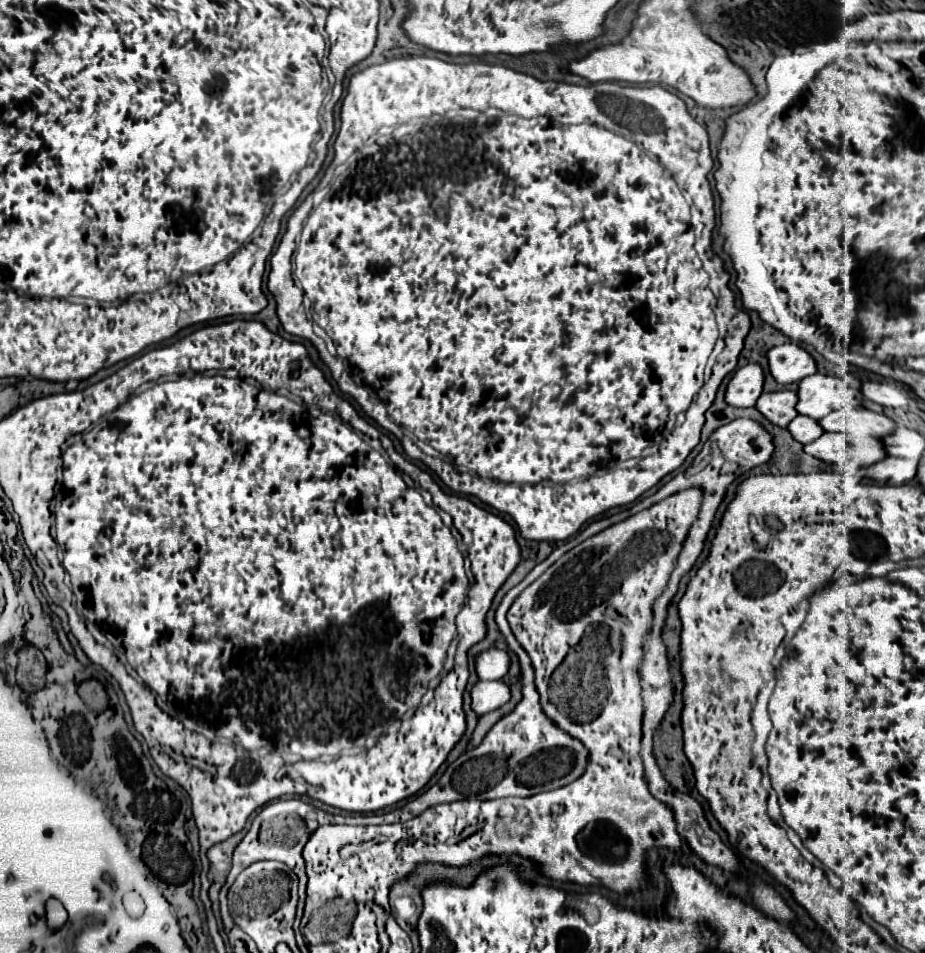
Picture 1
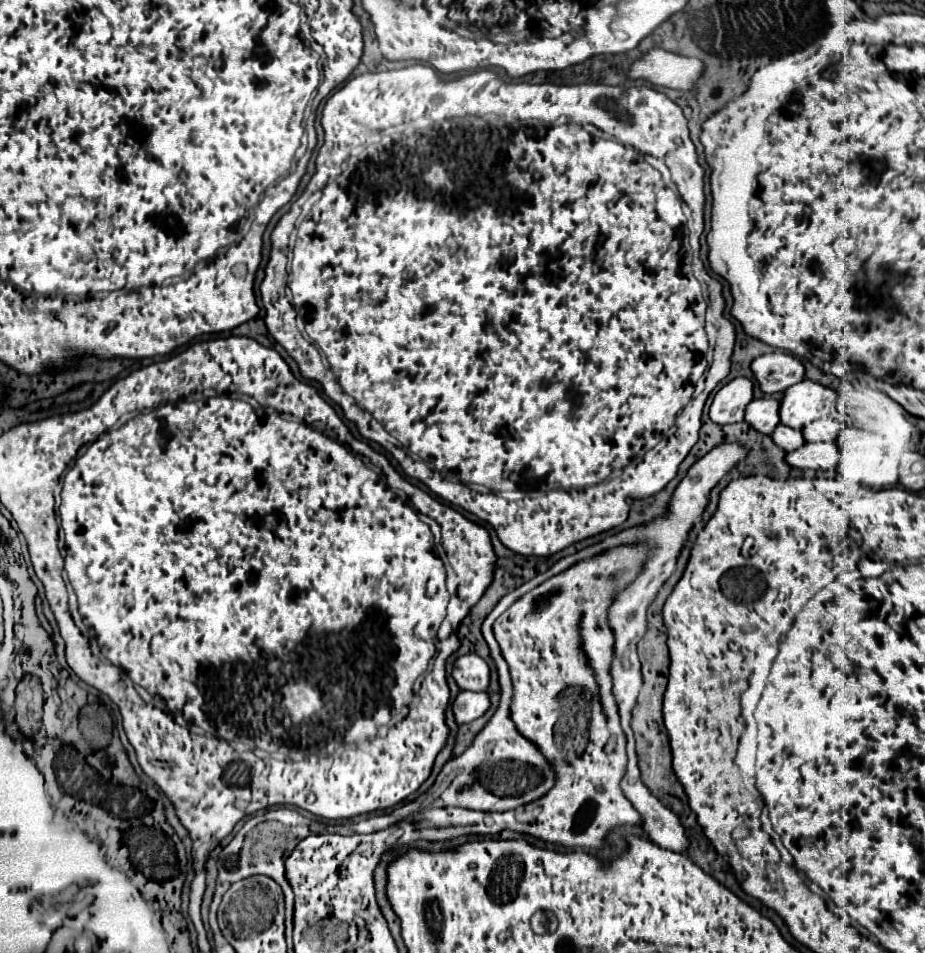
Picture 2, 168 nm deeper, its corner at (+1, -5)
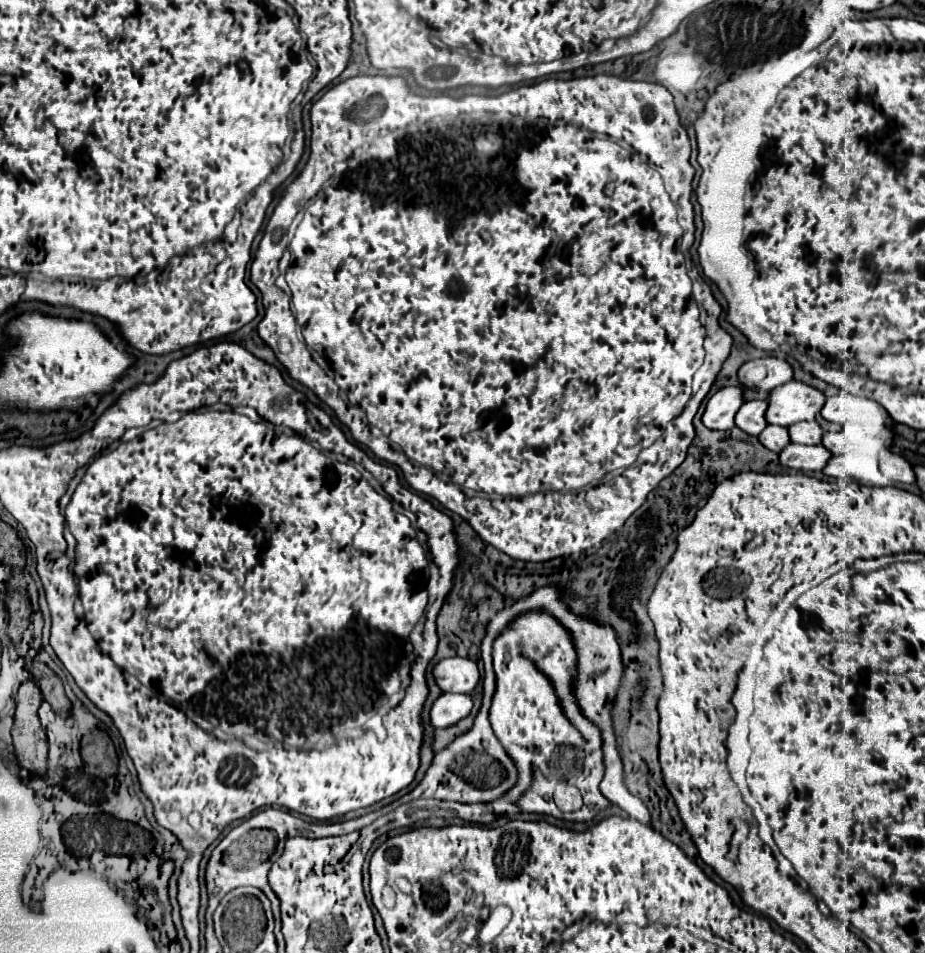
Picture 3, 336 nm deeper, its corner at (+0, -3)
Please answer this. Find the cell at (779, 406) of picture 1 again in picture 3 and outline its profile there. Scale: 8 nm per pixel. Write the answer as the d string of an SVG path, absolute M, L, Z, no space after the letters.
M746 401L736 413L736 425L748 435L760 435L768 425L764 419L768 409L766 405L768 405L766 401Z

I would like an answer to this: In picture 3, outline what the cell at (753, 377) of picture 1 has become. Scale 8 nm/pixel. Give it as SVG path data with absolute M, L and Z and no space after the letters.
M724 387L718 393L714 393L706 405L706 411L702 415L702 421L708 429L732 429L736 411L742 407L742 387Z

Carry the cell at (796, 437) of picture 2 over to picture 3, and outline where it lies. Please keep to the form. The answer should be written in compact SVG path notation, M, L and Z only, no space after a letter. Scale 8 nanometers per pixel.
M768 425L768 427L758 435L758 439L762 441L764 447L768 447L770 451L776 451L776 453L780 453L780 451L790 443L788 429L786 429L786 427L780 427L780 425Z

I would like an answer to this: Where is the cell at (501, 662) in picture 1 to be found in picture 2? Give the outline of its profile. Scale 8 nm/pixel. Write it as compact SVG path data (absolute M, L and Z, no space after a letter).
M461 655L451 671L455 683L463 691L485 691L489 687L489 667L479 655Z

